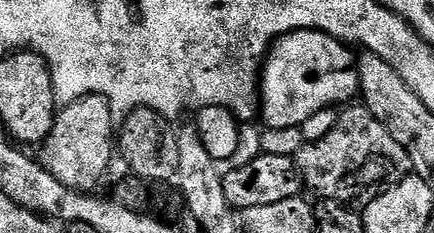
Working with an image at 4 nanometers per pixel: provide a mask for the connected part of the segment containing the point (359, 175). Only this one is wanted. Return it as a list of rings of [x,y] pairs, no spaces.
[[[354,104],[346,107],[351,109],[343,108],[339,112],[332,131],[323,137],[307,140],[297,153],[298,175],[303,186],[315,193],[315,198],[350,199],[346,197],[364,188],[366,181],[386,181],[382,183],[391,186],[411,176],[414,164],[408,151],[392,139],[388,127],[368,112],[365,105]]]

